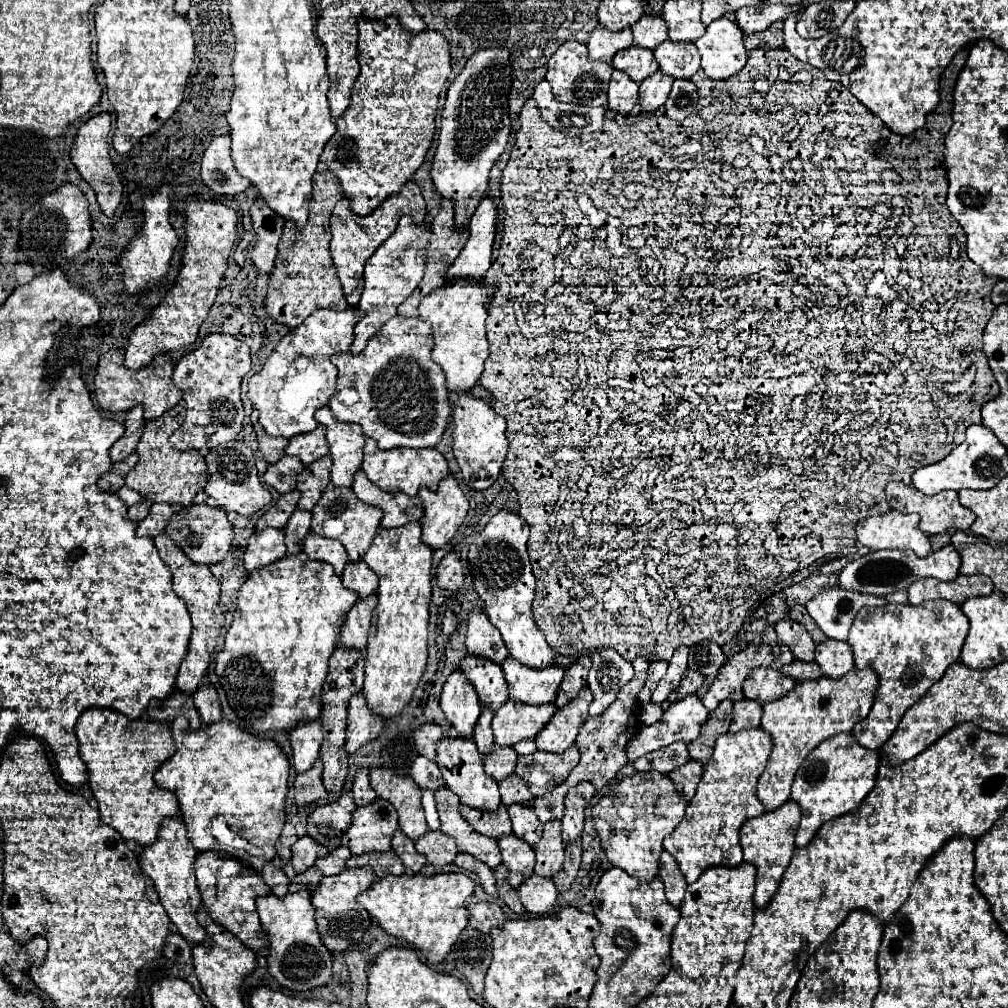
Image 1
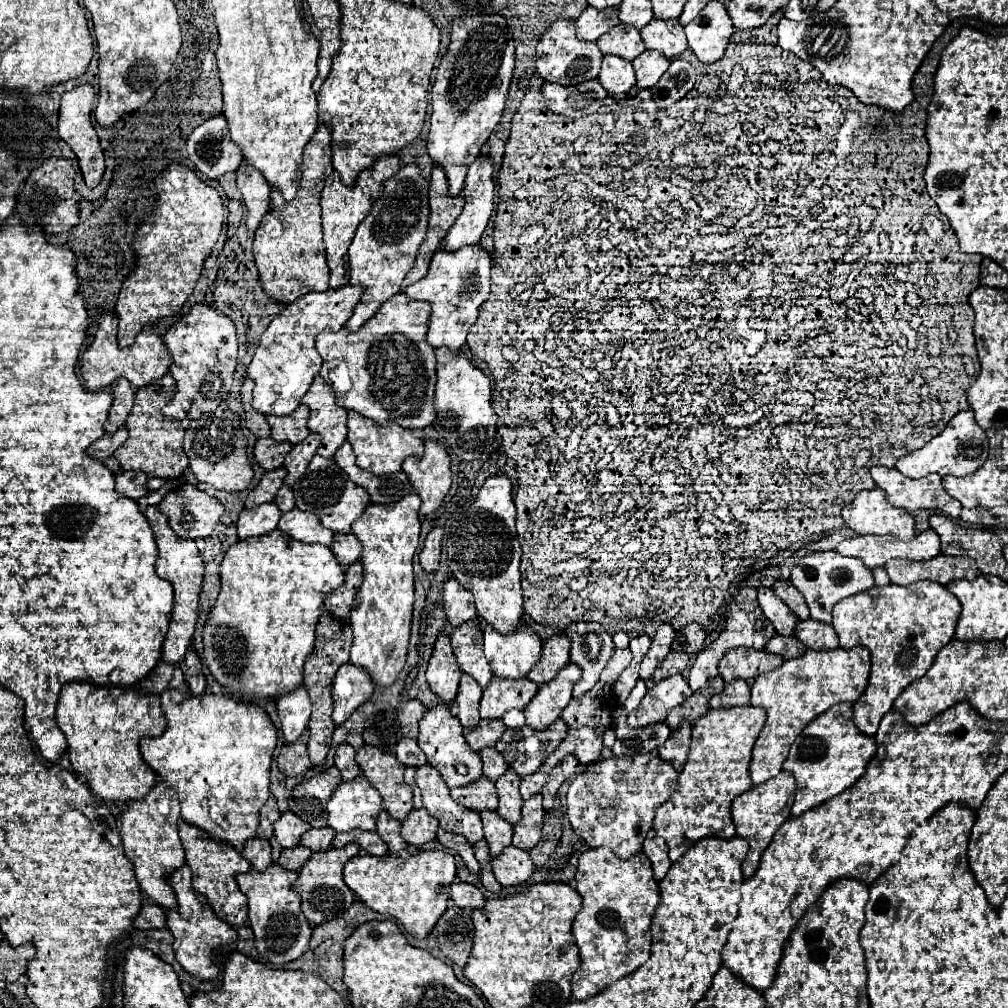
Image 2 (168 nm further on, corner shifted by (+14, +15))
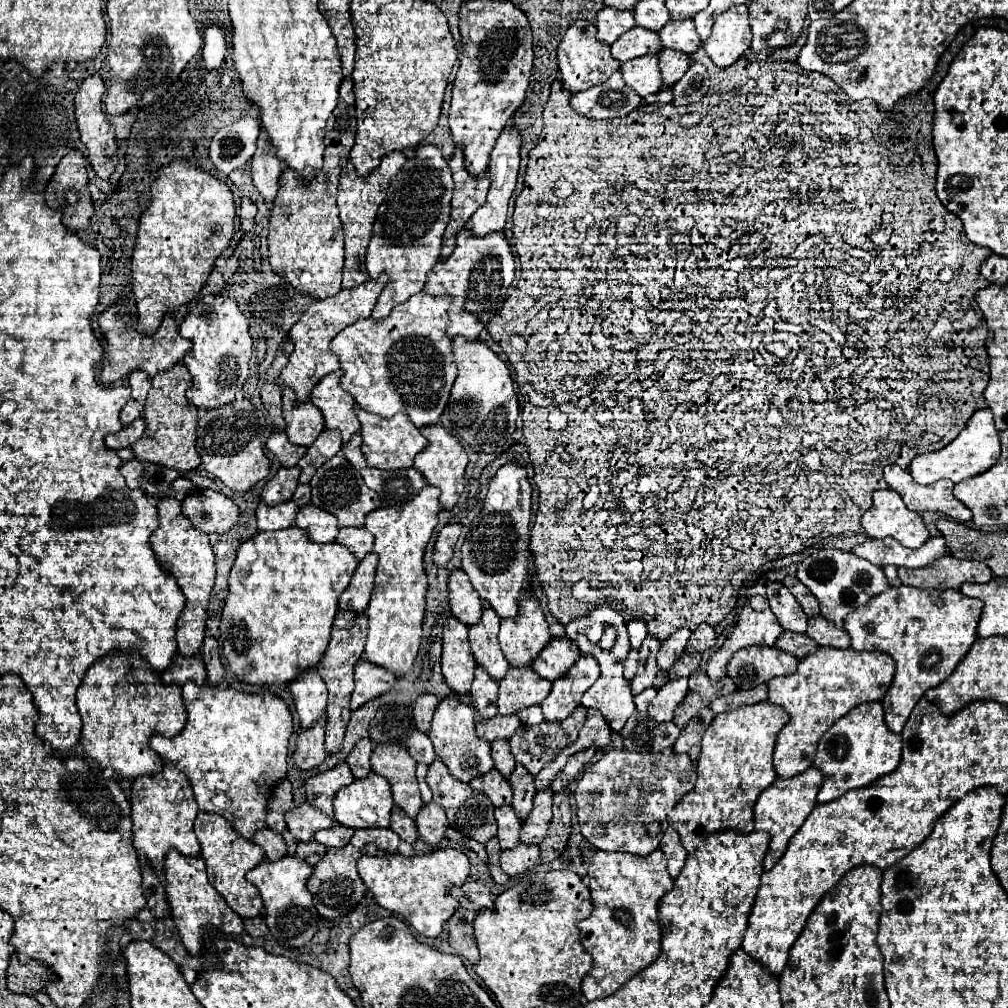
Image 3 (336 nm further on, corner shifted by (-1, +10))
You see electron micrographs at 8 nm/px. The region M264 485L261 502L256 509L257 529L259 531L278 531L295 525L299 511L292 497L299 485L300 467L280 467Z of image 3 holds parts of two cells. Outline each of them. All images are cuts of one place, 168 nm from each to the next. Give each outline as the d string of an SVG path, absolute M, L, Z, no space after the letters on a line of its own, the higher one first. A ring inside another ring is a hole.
M280 467L264 485L261 493L261 502L274 506L284 501L292 500L299 485L300 467Z
M288 500L274 506L260 502L256 509L257 529L259 531L278 531L295 525L299 511L294 501Z

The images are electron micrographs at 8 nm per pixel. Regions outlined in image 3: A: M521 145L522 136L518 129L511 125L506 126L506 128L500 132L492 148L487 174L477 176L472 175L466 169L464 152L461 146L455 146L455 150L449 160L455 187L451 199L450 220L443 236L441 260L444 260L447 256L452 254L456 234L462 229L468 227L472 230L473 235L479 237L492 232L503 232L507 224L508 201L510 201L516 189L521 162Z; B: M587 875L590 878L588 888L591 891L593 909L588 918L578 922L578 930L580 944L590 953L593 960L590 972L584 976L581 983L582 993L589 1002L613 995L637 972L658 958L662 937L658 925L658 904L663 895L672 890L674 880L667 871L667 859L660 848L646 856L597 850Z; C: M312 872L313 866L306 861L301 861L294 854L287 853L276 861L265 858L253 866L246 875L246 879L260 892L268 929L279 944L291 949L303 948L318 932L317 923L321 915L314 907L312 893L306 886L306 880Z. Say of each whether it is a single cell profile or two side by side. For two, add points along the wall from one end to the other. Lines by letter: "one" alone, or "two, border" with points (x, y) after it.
A: two, border (486, 174), (489, 176), (489, 187), (483, 203), (468, 220), (468, 226)
B: one
C: one

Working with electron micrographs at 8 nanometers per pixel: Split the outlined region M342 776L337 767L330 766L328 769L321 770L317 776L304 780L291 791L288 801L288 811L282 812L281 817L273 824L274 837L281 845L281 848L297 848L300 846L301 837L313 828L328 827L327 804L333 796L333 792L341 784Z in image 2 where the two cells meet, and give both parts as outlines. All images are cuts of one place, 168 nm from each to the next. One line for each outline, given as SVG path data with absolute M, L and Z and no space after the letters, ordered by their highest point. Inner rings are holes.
M334 764L321 770L317 776L304 780L291 791L288 811L309 824L310 829L328 827L327 804L341 781L340 770Z
M285 811L273 824L274 837L281 848L297 848L301 837L309 831L309 824L300 820L293 812Z

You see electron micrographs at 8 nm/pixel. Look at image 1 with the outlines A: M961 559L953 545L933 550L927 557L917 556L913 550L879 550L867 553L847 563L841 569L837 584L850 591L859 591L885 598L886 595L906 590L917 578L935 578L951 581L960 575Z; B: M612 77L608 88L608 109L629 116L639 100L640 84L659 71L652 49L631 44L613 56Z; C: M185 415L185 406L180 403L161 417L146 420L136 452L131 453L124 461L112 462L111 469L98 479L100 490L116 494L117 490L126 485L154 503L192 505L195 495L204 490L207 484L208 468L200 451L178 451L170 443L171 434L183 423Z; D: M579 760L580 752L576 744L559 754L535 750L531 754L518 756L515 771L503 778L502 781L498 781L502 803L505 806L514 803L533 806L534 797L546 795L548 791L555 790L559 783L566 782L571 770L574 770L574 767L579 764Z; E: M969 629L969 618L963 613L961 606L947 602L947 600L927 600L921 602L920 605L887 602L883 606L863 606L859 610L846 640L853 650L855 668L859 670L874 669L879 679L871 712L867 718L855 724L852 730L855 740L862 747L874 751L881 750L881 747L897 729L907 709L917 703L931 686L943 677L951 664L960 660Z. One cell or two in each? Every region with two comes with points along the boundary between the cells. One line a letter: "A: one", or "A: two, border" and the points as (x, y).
A: one
B: two, border (614, 69), (617, 68), (626, 72), (639, 84)
C: two, border (136, 451), (137, 461), (125, 476), (125, 484)
D: two, border (514, 771), (525, 784), (534, 796)
E: one

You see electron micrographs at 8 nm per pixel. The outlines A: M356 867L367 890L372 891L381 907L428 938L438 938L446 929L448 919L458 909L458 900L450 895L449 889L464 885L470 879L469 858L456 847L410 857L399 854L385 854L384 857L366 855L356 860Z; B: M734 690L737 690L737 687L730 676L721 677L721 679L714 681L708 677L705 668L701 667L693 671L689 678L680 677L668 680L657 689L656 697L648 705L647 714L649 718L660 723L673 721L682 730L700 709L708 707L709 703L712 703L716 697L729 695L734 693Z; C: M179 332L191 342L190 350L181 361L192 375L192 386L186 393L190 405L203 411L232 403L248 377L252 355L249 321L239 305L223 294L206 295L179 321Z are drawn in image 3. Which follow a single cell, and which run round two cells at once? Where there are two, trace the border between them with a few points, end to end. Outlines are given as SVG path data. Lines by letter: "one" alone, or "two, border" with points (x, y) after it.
A: one
B: two, border (689, 678), (687, 680), (687, 691), (674, 711), (673, 720)
C: one

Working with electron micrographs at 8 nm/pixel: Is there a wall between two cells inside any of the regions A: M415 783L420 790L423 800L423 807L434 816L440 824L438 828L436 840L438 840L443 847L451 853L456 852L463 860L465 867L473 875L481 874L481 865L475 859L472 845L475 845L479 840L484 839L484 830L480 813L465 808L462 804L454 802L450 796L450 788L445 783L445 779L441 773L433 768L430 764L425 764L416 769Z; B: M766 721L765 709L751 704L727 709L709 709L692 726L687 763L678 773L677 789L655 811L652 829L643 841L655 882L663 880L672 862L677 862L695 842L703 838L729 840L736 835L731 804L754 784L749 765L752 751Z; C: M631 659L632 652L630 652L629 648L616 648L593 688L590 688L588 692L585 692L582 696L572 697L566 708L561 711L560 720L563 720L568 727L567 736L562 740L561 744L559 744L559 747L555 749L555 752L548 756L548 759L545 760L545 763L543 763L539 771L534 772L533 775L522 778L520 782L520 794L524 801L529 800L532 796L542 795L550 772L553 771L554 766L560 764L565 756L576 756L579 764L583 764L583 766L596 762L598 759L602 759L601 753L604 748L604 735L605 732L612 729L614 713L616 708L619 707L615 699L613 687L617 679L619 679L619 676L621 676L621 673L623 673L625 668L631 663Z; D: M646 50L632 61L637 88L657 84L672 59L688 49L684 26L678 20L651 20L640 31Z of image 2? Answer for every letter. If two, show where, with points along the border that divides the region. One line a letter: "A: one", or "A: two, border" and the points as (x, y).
A: two, border (440, 827), (463, 836), (472, 844)
B: two, border (652, 828), (666, 843), (667, 854), (671, 863)
C: one
D: two, border (646, 50), (654, 49), (659, 51), (670, 60)

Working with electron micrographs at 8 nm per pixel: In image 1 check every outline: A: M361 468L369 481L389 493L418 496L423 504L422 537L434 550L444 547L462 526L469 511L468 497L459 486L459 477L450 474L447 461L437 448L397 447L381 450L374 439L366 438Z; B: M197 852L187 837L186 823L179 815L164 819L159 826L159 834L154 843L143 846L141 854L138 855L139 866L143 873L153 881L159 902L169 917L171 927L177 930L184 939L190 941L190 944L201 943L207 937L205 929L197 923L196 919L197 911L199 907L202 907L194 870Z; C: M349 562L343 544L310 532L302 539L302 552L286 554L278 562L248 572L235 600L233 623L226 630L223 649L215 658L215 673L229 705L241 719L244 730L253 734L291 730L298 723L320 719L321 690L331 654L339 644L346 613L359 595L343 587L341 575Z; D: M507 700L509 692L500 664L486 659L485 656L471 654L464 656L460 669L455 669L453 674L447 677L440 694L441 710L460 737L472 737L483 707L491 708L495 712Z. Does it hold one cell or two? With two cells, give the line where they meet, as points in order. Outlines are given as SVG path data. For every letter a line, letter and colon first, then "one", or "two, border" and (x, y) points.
A: two, border (450, 474), (438, 483), (435, 490), (423, 485), (417, 491), (418, 495)
B: one
C: two, border (302, 552), (316, 560), (325, 560), (339, 576)
D: two, border (460, 669), (472, 685), (482, 707)

